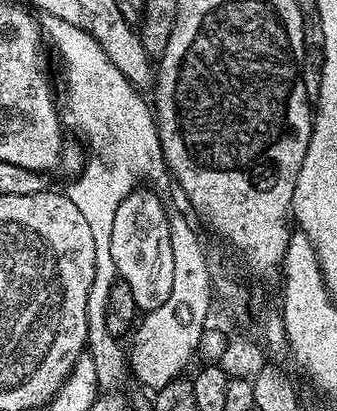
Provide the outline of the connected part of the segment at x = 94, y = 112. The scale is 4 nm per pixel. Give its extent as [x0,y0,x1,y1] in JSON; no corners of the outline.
[56,29,170,381]

